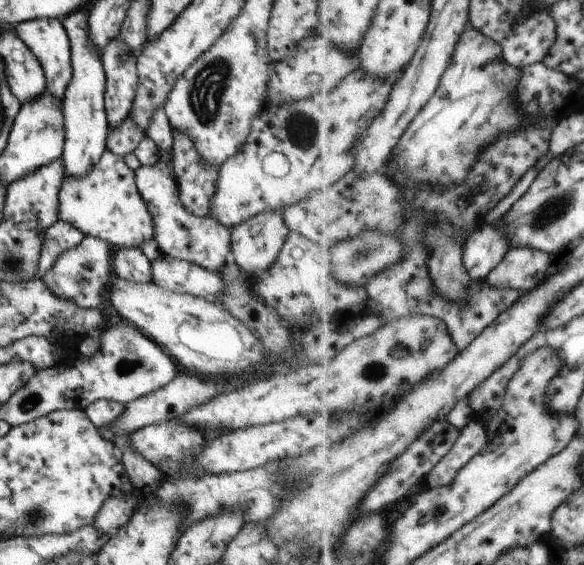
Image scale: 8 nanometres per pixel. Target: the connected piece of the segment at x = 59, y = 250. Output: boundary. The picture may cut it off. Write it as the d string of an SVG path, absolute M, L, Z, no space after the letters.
M59 219L47 227L38 256L37 271L30 280L40 280L45 271L53 264L54 259L71 247L76 247L83 237L80 230Z

